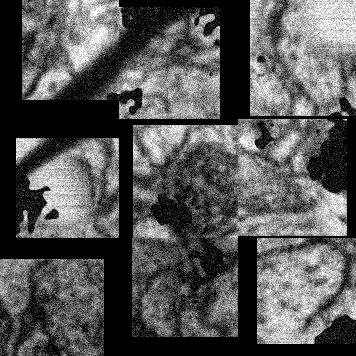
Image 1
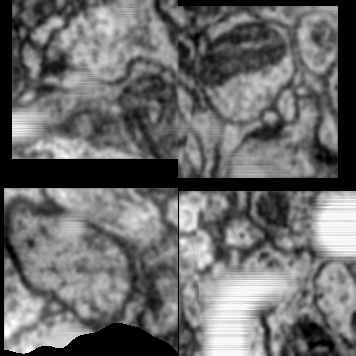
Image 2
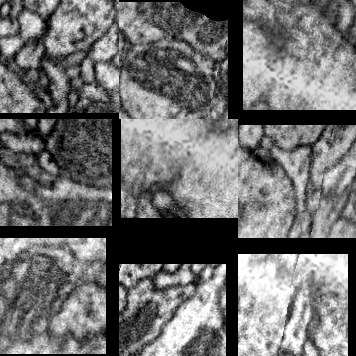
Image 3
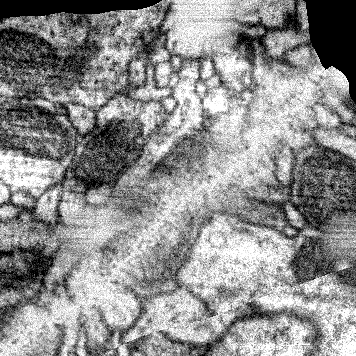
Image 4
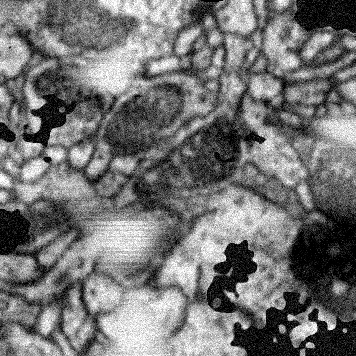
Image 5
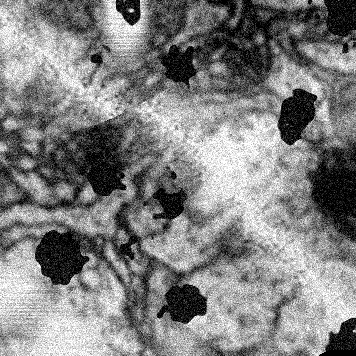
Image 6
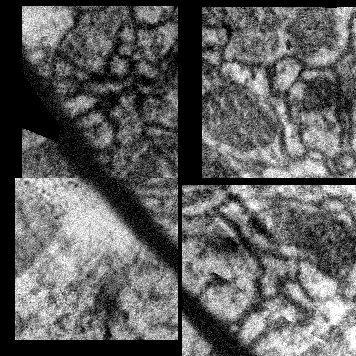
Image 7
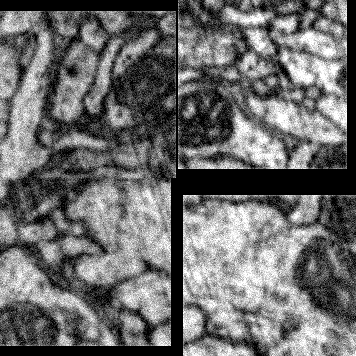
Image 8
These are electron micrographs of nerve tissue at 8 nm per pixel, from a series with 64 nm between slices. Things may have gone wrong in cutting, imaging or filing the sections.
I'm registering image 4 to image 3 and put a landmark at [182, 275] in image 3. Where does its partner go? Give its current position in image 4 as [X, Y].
[146, 92]

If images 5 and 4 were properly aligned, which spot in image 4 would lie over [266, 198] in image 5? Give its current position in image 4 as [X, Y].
[258, 219]

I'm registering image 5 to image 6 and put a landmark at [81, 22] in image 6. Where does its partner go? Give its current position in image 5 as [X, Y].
[84, 101]

